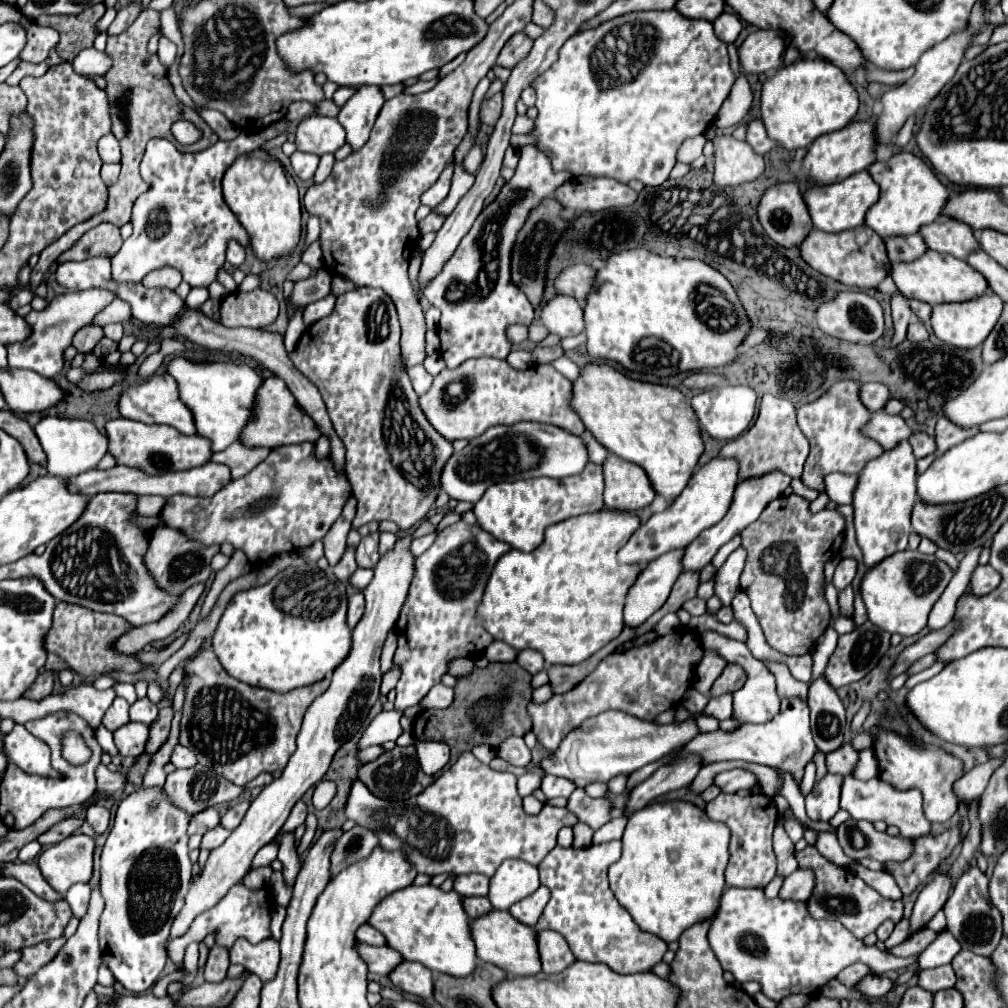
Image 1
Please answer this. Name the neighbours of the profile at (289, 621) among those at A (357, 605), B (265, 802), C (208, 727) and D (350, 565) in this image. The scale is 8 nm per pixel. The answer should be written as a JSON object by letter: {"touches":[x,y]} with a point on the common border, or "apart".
{"A":{"touches":[346,614]},"B":{"touches":[346,655]},"C":{"touches":[259,686]},"D":{"touches":[337,577]}}

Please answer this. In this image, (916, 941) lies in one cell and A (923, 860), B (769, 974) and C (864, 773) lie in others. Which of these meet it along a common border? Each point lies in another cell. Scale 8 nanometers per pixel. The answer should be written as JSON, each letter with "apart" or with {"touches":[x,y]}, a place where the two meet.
{"A":"apart","B":{"touches":[901,956]},"C":"apart"}

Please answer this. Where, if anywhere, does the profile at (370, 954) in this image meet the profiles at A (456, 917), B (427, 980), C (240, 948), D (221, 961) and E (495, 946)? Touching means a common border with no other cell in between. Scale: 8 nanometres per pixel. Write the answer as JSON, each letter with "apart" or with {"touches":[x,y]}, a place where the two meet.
{"A":{"touches":[397,951]},"B":{"touches":[395,968]},"C":"apart","D":"apart","E":"apart"}

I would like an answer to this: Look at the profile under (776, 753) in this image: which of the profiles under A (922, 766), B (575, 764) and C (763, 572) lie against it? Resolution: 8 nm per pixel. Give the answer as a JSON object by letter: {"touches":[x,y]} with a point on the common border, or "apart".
{"A":"apart","B":{"touches":[688,741]},"C":"apart"}

